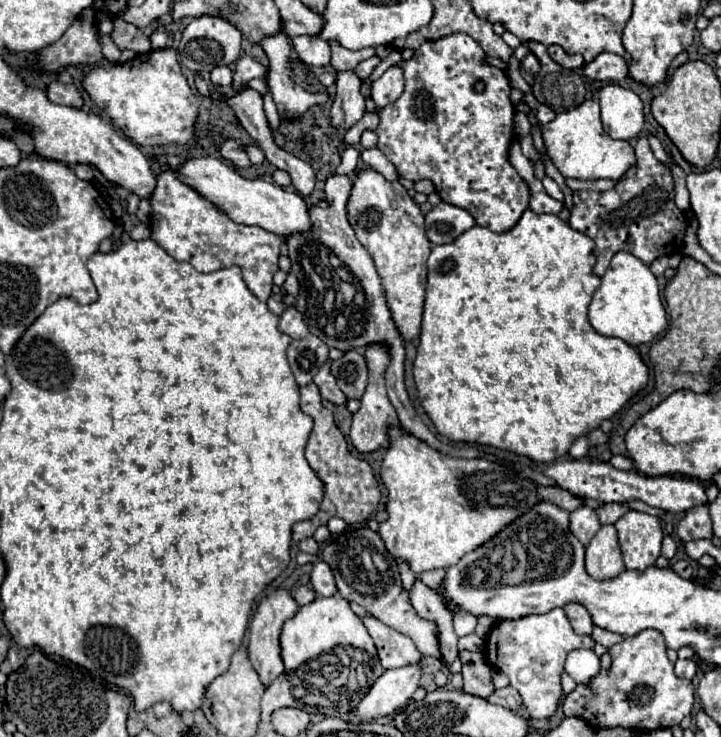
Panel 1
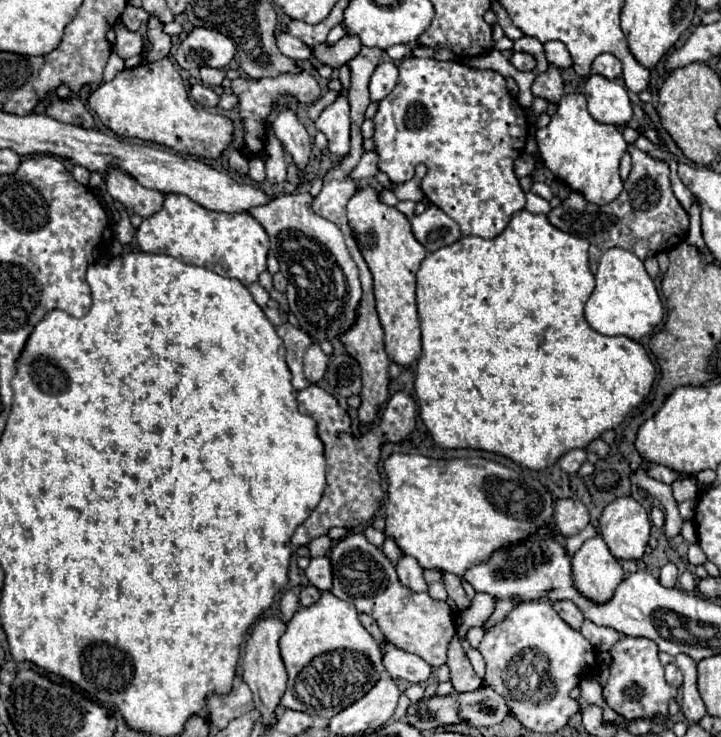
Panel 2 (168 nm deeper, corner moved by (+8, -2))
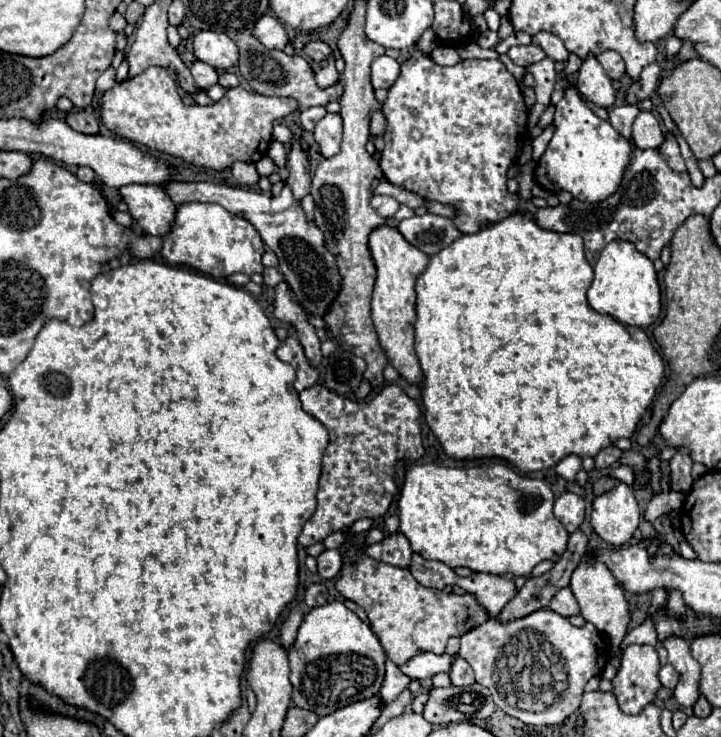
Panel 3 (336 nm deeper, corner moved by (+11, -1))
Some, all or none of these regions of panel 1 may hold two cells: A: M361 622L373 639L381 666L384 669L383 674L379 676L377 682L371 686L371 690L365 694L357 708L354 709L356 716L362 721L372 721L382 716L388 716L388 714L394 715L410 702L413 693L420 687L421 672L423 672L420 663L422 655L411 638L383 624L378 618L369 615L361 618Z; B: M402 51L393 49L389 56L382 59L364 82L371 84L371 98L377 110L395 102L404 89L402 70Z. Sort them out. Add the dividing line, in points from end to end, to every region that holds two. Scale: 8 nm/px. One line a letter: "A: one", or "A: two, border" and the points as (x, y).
A: two, border (419, 663), (401, 666), (384, 669)
B: two, border (400, 64), (391, 65), (372, 83)

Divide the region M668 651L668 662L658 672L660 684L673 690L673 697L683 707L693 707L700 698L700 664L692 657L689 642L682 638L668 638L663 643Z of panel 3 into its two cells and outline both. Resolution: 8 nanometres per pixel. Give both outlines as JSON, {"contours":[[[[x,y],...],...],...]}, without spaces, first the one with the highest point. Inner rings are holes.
{"contours":[[[[668,638],[663,647],[668,651],[669,664],[672,664],[679,674],[678,685],[673,689],[673,697],[682,708],[693,707],[701,696],[700,664],[692,657],[689,642],[682,638]]],[[[672,664],[662,666],[660,672],[658,672],[658,677],[660,684],[662,684],[663,687],[667,687],[668,690],[673,690],[676,685],[678,685],[679,674]]]]}

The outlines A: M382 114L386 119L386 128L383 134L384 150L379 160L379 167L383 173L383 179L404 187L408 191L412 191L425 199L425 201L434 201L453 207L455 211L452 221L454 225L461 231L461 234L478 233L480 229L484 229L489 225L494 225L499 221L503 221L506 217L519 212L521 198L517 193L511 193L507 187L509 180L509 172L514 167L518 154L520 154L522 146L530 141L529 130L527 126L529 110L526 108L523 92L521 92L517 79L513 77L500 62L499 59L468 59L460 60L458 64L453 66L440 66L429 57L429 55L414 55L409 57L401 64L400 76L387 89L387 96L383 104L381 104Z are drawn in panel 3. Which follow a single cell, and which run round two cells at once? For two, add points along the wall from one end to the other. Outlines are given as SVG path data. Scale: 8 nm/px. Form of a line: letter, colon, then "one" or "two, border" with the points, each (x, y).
A: one

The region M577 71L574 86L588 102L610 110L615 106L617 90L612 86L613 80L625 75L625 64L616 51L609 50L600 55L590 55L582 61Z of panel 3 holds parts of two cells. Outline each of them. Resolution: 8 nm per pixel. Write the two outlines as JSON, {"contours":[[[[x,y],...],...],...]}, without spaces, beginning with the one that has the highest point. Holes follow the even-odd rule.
{"contours":[[[[604,51],[596,56],[596,60],[602,65],[604,72],[611,80],[619,80],[625,75],[624,61],[616,51]]],[[[590,55],[582,61],[580,70],[577,71],[574,86],[588,102],[598,107],[610,110],[615,106],[617,90],[612,86],[613,80],[606,75],[596,56]]]]}

